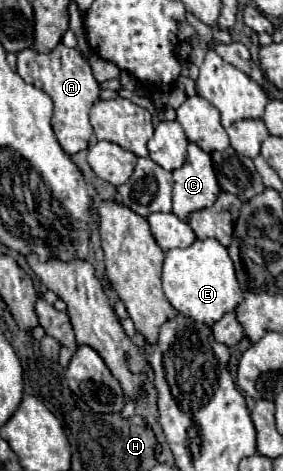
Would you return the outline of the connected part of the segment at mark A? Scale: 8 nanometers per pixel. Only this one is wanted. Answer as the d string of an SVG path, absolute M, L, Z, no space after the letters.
M59 43L49 53L39 53L35 49L25 49L17 55L17 73L21 79L37 89L43 89L53 99L53 131L67 155L75 155L87 149L89 139L93 135L93 127L89 123L89 111L95 101L99 101L99 83L93 77L89 63L77 49L69 49Z

